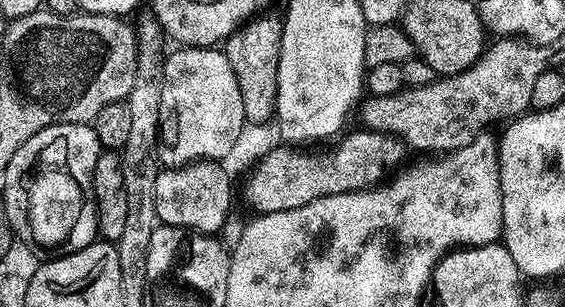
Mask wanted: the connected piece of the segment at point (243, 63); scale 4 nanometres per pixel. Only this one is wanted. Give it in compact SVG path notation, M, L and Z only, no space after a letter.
M256 17L251 21L240 26L229 39L225 39L222 44L222 50L224 55L230 61L230 69L234 69L234 77L238 81L238 93L242 93L242 113L244 114L245 120L249 124L267 124L269 120L276 114L276 98L278 97L278 57L280 56L280 33L282 30L282 23L279 18L276 19L260 19L264 17Z

